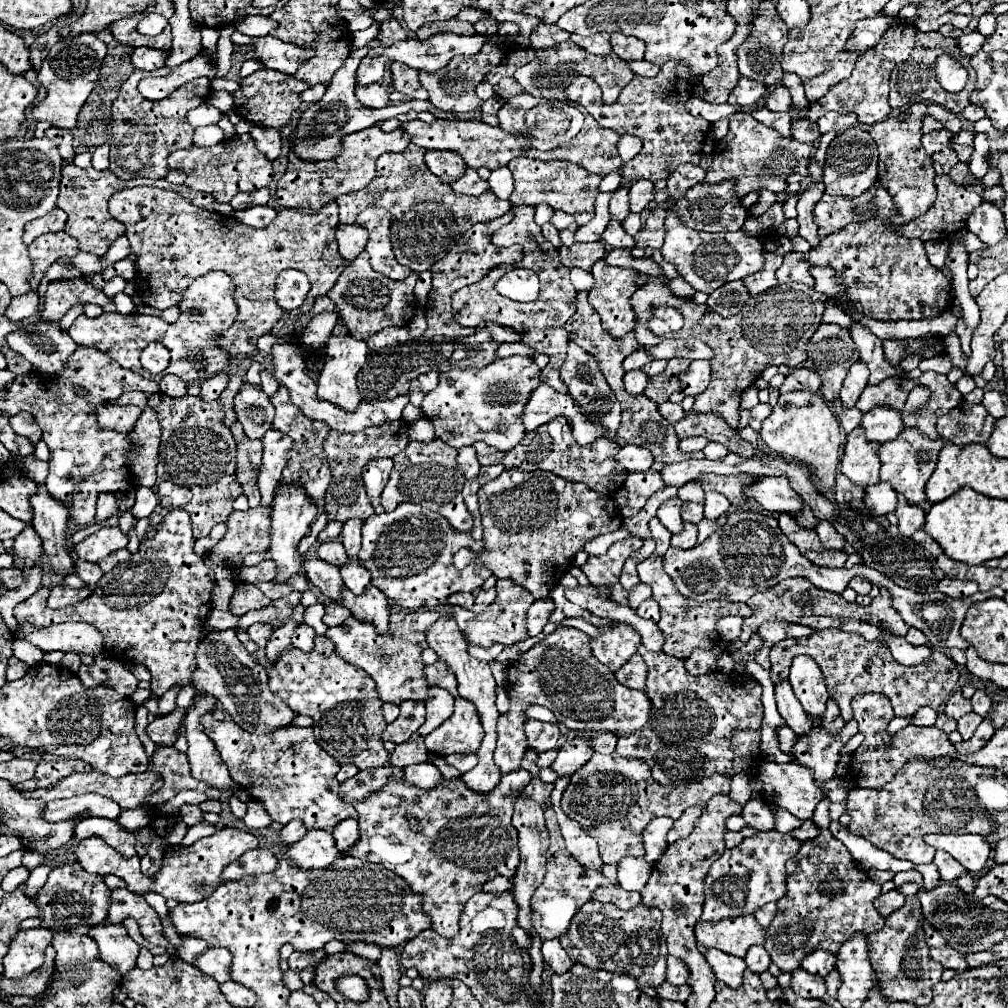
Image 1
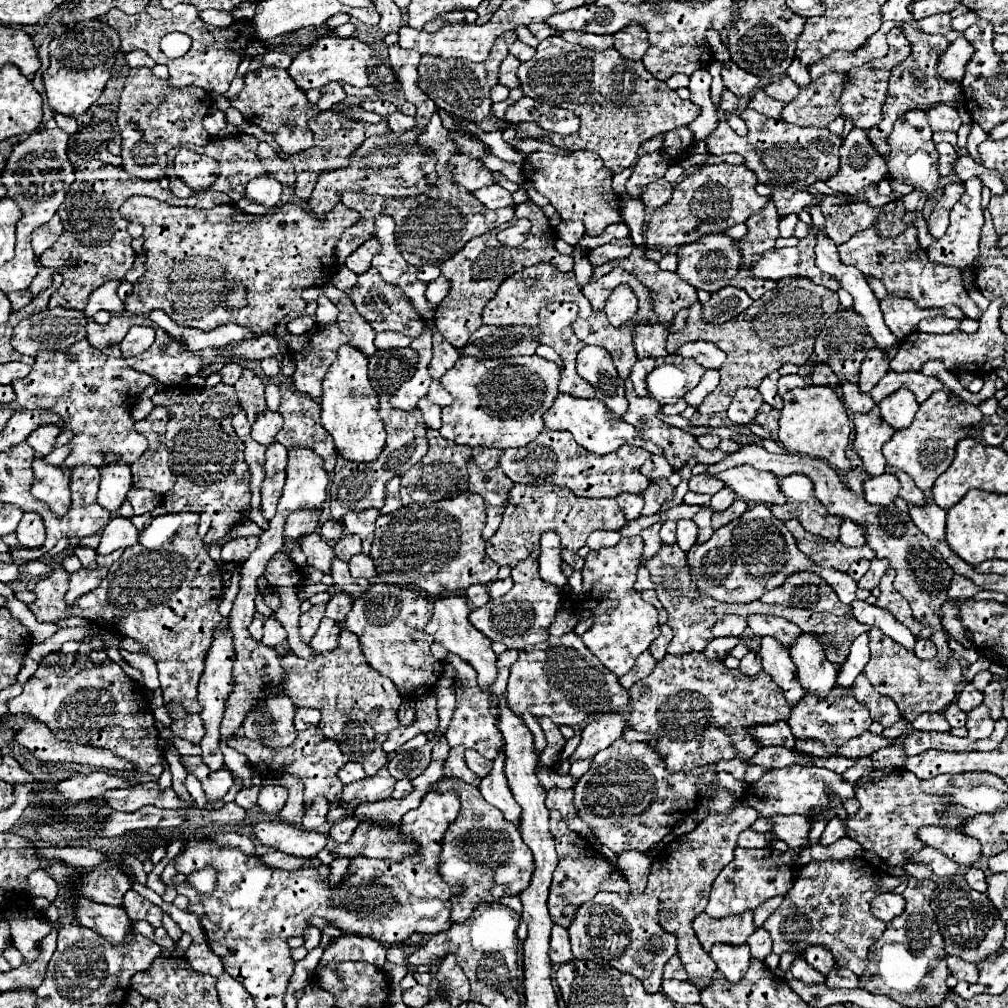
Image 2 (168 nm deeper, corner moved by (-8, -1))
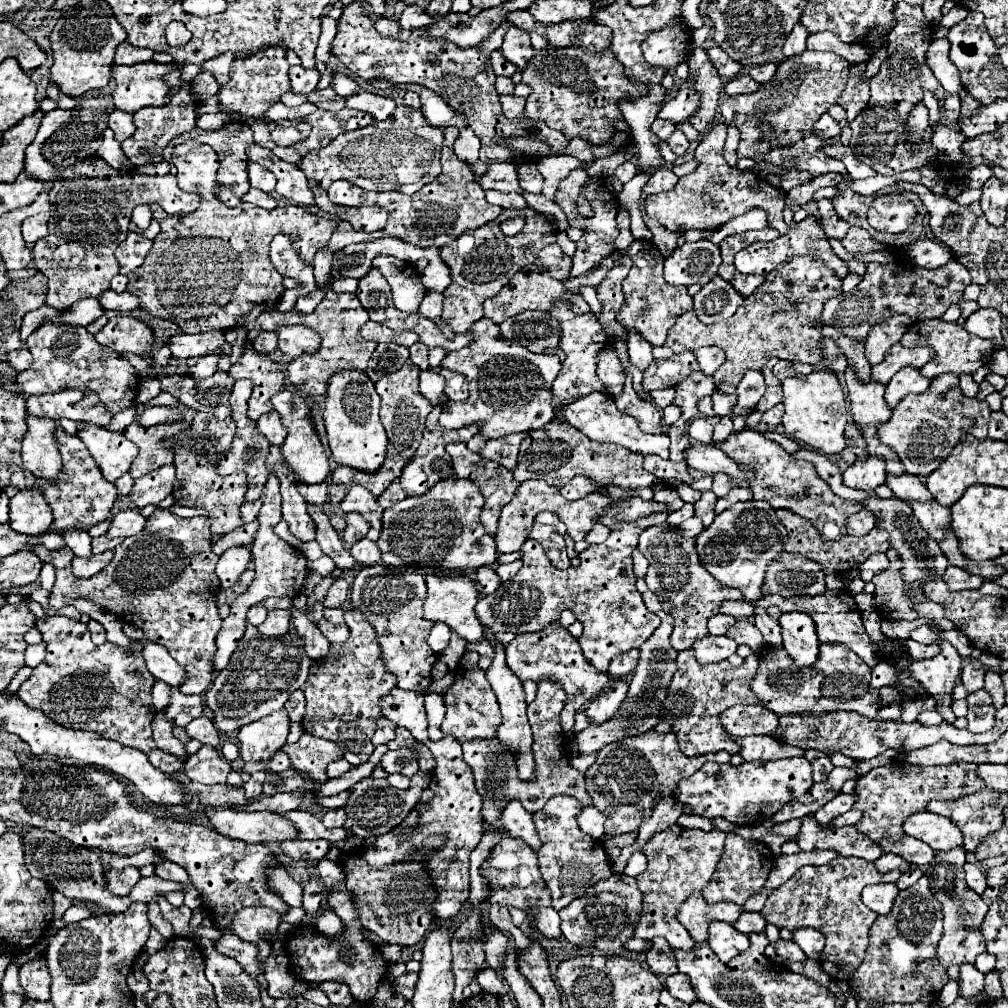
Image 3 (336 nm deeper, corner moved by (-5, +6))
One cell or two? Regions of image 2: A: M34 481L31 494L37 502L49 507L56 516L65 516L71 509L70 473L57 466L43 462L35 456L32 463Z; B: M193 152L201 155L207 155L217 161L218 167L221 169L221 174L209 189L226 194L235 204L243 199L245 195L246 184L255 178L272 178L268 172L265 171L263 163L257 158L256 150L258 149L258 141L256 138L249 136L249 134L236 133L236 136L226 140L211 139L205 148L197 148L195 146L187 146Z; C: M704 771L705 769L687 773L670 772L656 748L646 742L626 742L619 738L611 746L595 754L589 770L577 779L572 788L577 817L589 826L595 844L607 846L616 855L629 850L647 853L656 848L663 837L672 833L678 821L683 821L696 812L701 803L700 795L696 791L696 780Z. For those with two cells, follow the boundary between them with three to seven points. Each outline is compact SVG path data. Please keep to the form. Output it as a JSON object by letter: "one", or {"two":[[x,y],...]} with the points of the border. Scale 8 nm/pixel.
{"A":"one","B":"one","C":"one"}

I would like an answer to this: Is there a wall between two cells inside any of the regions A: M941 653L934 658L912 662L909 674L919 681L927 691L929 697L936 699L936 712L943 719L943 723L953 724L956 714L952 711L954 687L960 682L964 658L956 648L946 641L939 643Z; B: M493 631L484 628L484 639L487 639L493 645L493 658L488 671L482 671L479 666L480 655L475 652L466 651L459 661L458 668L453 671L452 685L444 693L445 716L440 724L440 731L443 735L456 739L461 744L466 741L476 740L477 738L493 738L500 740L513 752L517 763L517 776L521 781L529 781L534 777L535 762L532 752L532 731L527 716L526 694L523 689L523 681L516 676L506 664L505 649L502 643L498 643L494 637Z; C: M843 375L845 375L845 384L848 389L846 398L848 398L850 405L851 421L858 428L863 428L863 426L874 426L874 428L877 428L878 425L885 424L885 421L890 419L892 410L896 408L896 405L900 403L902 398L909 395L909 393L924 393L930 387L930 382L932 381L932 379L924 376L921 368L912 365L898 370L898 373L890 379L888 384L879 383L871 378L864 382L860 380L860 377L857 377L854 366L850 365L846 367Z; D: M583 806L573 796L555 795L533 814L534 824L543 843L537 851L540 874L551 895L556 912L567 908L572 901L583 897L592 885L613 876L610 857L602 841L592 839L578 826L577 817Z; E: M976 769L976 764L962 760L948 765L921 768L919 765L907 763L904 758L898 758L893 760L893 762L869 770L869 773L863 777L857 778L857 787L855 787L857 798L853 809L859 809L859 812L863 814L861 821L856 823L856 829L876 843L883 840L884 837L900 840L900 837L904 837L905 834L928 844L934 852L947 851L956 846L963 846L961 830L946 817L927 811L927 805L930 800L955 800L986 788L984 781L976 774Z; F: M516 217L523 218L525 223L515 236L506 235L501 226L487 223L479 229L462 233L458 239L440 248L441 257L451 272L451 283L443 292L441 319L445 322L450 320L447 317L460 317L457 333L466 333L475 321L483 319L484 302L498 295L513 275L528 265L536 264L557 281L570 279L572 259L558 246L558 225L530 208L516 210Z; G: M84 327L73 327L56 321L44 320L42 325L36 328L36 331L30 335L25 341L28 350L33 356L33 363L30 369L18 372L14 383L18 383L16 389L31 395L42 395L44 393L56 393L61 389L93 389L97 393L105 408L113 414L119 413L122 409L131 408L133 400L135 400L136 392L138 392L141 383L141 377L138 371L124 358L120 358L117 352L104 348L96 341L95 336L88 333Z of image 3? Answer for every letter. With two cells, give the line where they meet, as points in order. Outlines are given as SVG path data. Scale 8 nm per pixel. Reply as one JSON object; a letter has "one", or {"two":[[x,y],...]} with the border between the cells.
{"A":"one","B":{"two":[[485,672],[485,679],[491,686],[500,712],[501,720],[495,732],[496,736]]},"C":{"two":[[886,384],[883,398],[887,406],[892,409]]},"D":"one","E":{"two":[[926,810],[914,812],[902,823],[905,833]]},"F":"one","G":"one"}

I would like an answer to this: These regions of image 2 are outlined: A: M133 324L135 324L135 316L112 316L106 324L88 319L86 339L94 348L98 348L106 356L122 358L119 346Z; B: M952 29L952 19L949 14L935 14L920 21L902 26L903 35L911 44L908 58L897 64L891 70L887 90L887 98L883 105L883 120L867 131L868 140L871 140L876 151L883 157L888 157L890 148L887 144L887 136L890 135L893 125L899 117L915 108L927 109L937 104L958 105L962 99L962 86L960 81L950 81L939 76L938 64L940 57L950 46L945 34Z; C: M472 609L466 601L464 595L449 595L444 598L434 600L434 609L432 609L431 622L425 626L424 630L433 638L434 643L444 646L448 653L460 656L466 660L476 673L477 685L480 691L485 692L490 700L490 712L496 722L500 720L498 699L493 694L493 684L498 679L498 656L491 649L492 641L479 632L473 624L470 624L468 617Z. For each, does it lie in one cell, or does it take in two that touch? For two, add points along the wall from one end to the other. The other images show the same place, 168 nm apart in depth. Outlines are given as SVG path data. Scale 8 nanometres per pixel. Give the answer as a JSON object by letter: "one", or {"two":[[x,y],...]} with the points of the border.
{"A":"one","B":{"two":[[918,21],[917,24],[923,31],[944,35]]},"C":"one"}

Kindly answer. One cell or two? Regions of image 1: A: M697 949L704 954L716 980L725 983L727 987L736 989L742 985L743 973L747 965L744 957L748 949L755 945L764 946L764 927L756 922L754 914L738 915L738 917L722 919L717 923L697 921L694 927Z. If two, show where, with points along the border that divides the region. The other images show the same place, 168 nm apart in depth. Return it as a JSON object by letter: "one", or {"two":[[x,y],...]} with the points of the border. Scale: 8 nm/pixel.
{"A":{"two":[[704,954],[711,947],[714,947],[743,958]]}}

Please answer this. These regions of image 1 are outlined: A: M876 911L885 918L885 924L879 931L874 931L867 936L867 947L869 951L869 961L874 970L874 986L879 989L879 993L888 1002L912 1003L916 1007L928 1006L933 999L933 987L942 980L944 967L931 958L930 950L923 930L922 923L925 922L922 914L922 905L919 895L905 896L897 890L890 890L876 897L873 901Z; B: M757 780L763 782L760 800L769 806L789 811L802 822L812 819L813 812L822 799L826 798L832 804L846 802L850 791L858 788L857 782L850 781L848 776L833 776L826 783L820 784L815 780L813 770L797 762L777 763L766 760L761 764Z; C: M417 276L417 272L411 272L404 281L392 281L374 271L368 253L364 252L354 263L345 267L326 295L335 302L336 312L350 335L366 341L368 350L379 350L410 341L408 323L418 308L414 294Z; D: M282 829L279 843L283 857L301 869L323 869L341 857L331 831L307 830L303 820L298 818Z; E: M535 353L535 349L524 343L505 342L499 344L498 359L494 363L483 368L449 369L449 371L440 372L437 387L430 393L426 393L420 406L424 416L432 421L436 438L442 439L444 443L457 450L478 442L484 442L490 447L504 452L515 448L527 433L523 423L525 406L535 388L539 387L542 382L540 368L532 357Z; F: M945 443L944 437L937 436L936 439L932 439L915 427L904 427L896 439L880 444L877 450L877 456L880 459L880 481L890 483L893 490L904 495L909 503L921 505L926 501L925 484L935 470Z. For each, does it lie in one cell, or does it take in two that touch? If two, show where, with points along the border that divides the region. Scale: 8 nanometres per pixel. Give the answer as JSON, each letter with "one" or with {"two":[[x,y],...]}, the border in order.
{"A":{"two":[[906,897],[903,904],[885,918]]},"B":"one","C":{"two":[[407,326],[386,326],[365,340]]},"D":{"two":[[307,830],[293,842],[281,845]]},"E":{"two":[[531,356],[513,354],[498,358]]},"F":"one"}

